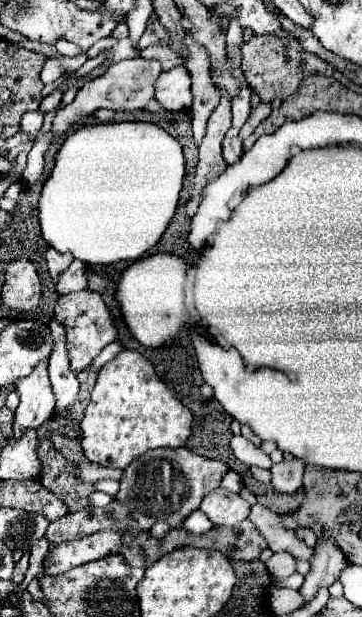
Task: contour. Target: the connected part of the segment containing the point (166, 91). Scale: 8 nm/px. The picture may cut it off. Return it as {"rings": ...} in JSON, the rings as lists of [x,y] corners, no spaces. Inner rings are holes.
{"rings":[[[175,66],[159,76],[155,100],[159,104],[163,104],[169,112],[179,112],[179,110],[191,108],[191,102],[193,102],[191,76],[185,66]]]}

